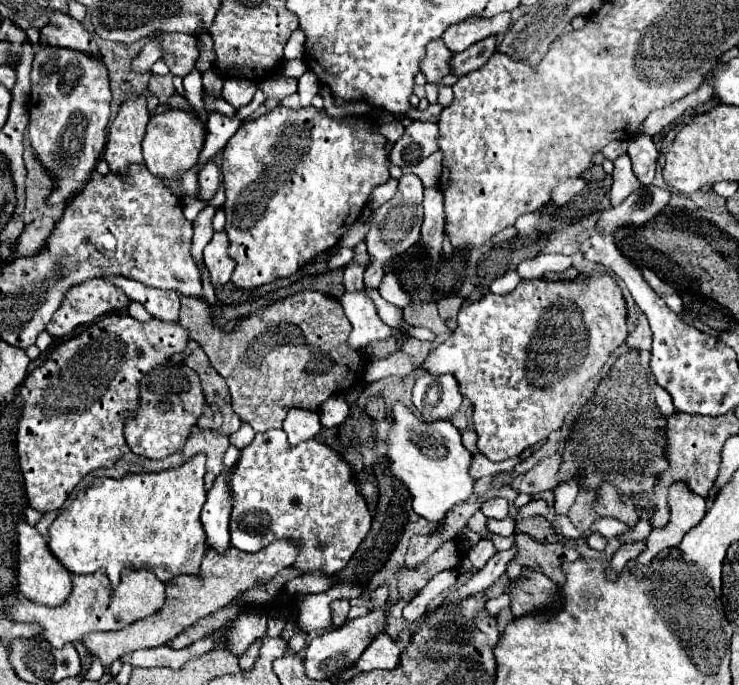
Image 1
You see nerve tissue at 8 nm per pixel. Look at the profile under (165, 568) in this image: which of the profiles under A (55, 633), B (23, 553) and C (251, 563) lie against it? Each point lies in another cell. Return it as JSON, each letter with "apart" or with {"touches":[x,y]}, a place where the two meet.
{"A":{"touches":[121,574]},"B":{"touches":[57,558]},"C":{"touches":[190,574]}}

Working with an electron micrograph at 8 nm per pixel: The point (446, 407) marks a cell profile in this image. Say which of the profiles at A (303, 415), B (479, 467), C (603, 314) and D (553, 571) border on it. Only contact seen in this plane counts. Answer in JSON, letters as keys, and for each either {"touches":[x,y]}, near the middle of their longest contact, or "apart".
{"A":"apart","B":"apart","C":{"touches":[446,373]},"D":"apart"}

